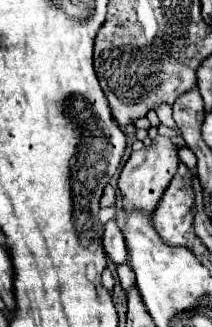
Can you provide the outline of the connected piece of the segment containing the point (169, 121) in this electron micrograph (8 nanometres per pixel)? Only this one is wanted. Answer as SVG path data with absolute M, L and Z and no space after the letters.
M162 104L162 106L156 108L156 114L158 114L158 118L160 118L160 124L176 130L176 122L174 122L174 118L172 118L172 106Z

